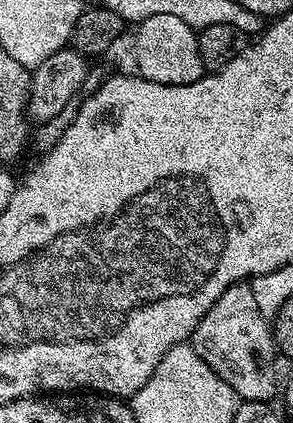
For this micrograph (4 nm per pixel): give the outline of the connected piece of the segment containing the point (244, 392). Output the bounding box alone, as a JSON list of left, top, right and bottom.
[189,282,277,403]

